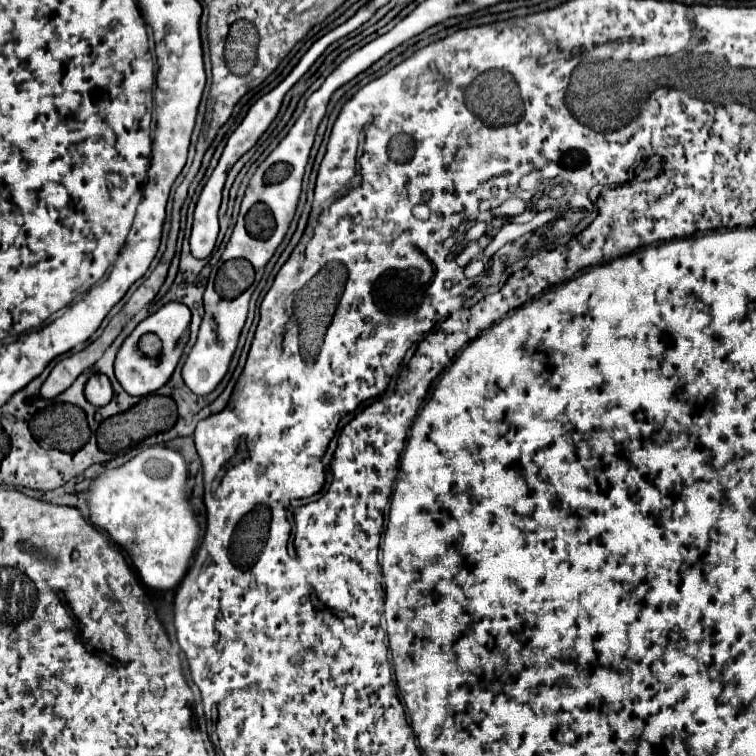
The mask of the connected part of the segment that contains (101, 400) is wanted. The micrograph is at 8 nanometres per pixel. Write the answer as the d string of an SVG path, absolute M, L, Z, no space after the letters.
M95 372L89 380L87 380L87 386L85 386L85 398L95 404L95 406L103 406L111 400L113 396L113 388L111 388L111 382L105 374L99 374Z

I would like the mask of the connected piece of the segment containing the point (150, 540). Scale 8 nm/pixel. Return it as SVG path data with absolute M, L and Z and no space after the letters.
M161 445L142 446L131 462L107 470L89 486L91 522L107 530L129 554L149 588L175 588L183 580L198 546L198 522L189 501L183 503L187 502L187 478L187 464L177 450Z

